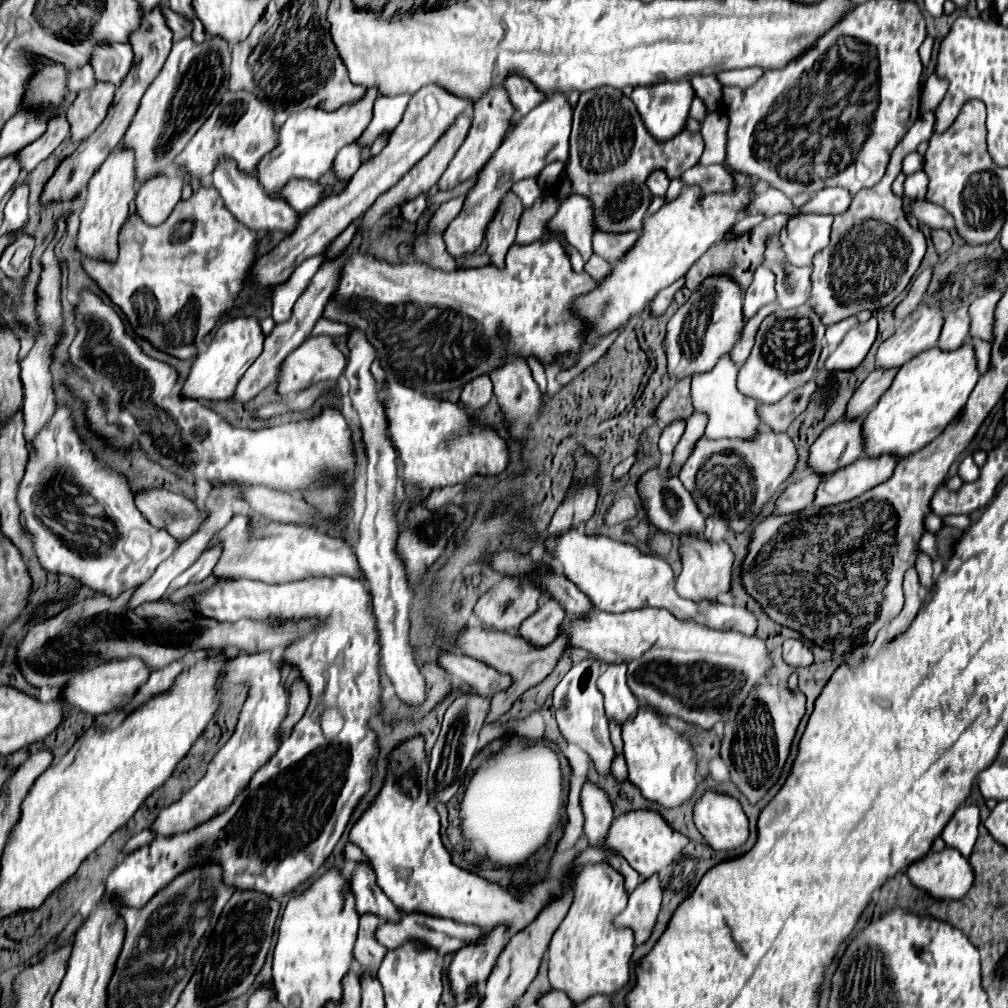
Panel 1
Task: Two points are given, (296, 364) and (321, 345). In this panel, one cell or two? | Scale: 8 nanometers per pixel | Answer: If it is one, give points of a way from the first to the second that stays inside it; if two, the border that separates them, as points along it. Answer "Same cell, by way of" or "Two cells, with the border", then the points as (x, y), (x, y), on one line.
Same cell, by way of (299, 356)

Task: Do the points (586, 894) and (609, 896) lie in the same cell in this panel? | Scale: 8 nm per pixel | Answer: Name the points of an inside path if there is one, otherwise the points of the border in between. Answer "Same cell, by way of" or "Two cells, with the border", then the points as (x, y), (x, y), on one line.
Same cell, by way of (596, 890)

